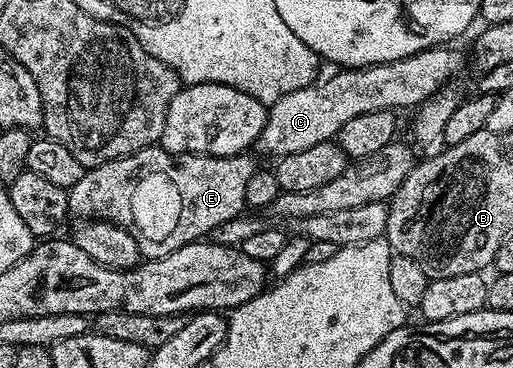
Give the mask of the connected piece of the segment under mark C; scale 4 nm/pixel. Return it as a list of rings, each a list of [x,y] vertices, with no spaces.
[[[437,46],[391,64],[341,69],[329,79],[322,78],[306,88],[281,96],[268,108],[267,123],[257,139],[256,150],[280,159],[313,147],[315,143],[332,140],[345,123],[357,116],[375,111],[416,108],[440,92],[450,82],[448,80],[464,67],[465,61],[467,65],[466,54],[464,57],[453,48],[457,47]]]

